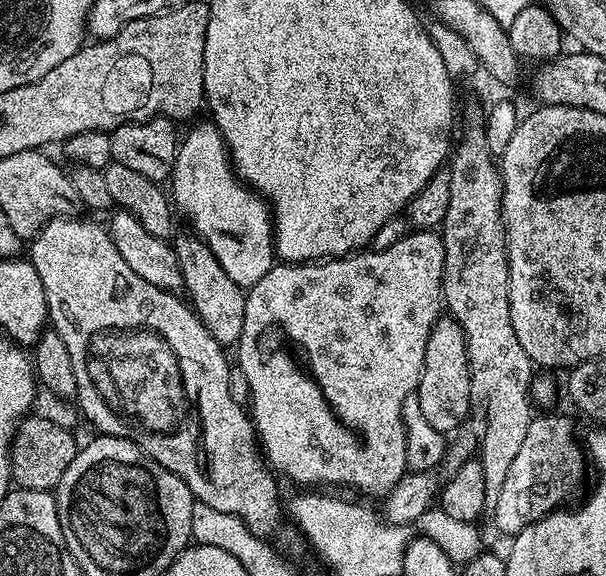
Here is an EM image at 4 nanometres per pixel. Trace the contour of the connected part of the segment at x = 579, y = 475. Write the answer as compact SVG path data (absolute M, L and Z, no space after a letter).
M537 415L531 422L530 426L526 430L526 438L522 441L522 447L518 450L518 455L514 457L514 462L510 462L510 470L506 474L506 483L502 486L502 494L498 494L498 502L494 509L494 515L496 515L496 528L500 532L505 532L508 538L515 537L517 532L520 532L526 526L530 526L536 520L540 520L544 516L548 515L549 512L557 511L561 507L560 504L580 483L584 480L584 460L586 464L586 452L583 447L580 448L576 445L576 436L572 433L572 424L564 416L540 416Z

